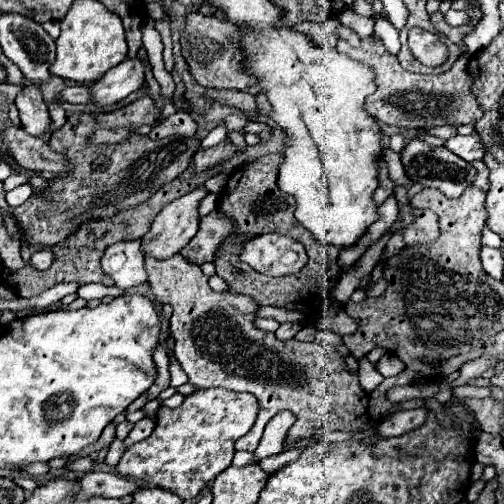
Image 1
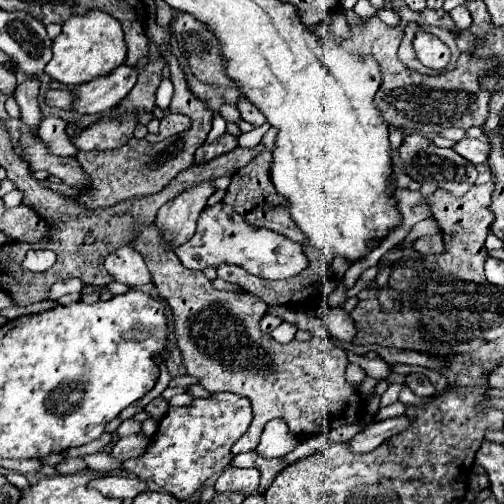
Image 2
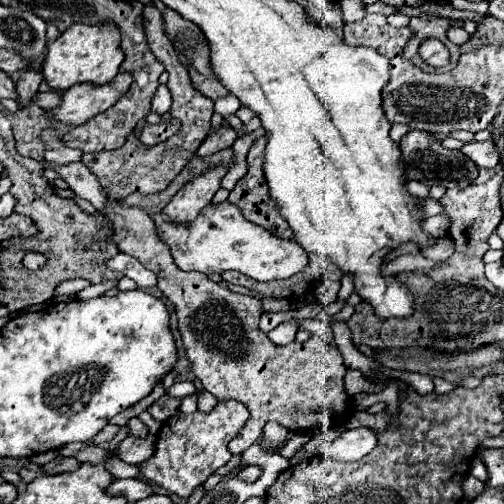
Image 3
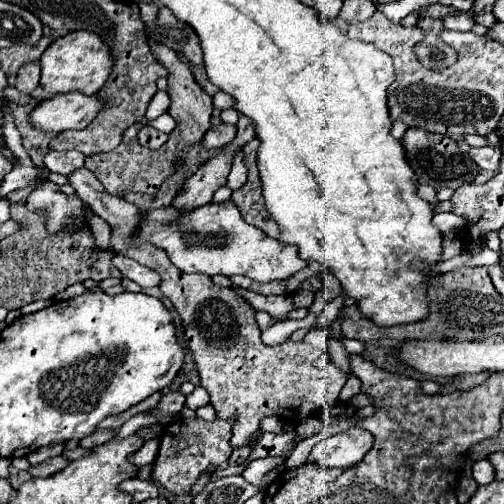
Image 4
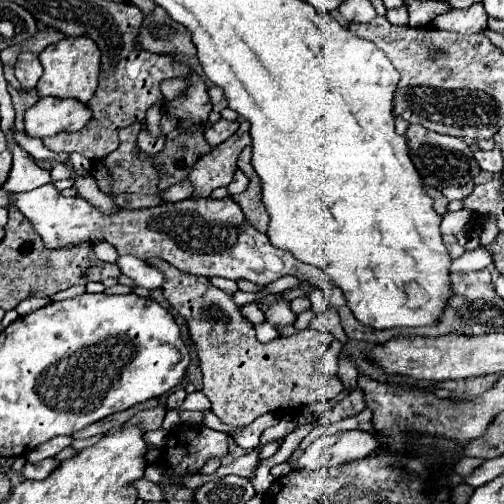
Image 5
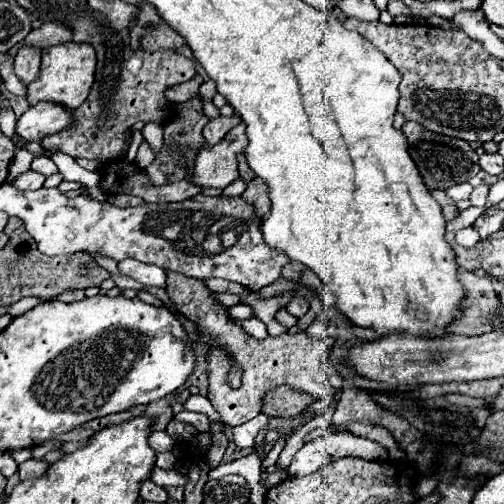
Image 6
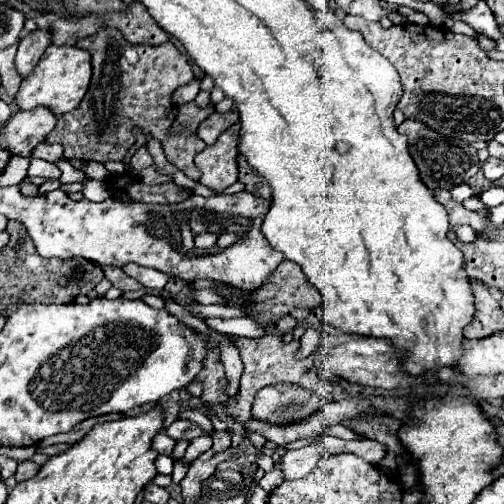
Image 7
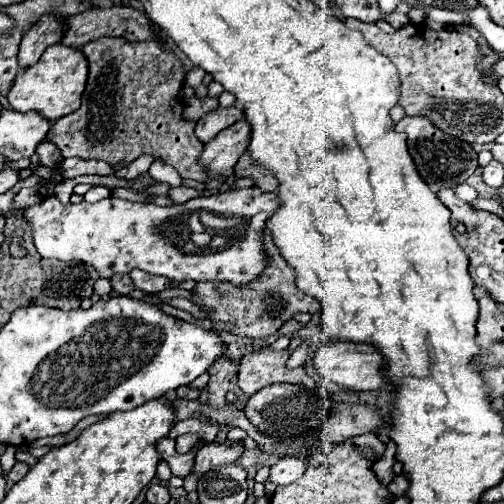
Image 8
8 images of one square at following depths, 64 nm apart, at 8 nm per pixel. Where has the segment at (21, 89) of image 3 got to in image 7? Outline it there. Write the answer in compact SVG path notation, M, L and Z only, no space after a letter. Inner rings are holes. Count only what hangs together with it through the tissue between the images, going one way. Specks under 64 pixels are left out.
M36 28L34 32L26 34L20 40L18 54L16 54L16 70L18 70L18 74L28 76L50 44L52 42L50 42L50 30L48 28Z

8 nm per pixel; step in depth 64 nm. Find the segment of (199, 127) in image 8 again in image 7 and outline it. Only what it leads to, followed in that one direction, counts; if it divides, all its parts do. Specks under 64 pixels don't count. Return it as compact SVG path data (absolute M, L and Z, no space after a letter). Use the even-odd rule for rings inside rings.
M230 110L226 114L220 114L220 112L214 112L210 114L196 130L196 134L206 142L206 144L214 144L216 138L226 130L230 128L232 124L236 124L240 120L238 112L236 110Z

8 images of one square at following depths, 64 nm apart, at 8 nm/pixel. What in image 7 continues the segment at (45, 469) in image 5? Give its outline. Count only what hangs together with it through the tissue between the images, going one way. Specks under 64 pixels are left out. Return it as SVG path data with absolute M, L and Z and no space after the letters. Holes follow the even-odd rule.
M24 460L24 462L18 464L14 478L16 478L16 482L24 482L24 480L32 478L36 472L38 472L38 466L34 462L30 462L30 460Z

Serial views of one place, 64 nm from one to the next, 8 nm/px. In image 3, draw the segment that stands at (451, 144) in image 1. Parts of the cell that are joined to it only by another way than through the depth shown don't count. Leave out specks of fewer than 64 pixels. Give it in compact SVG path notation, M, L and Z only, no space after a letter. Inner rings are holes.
M488 140L488 142L472 142L472 144L466 144L462 148L462 152L480 168L496 168L496 164L500 162L500 156L494 148L494 142Z

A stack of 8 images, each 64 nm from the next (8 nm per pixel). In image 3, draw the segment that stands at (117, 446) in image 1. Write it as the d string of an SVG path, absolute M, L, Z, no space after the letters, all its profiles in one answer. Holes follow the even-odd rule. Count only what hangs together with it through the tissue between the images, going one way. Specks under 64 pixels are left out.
M148 434L148 438L136 438L136 436L128 436L124 442L118 444L118 454L126 464L142 464L146 462L156 448L156 436Z

